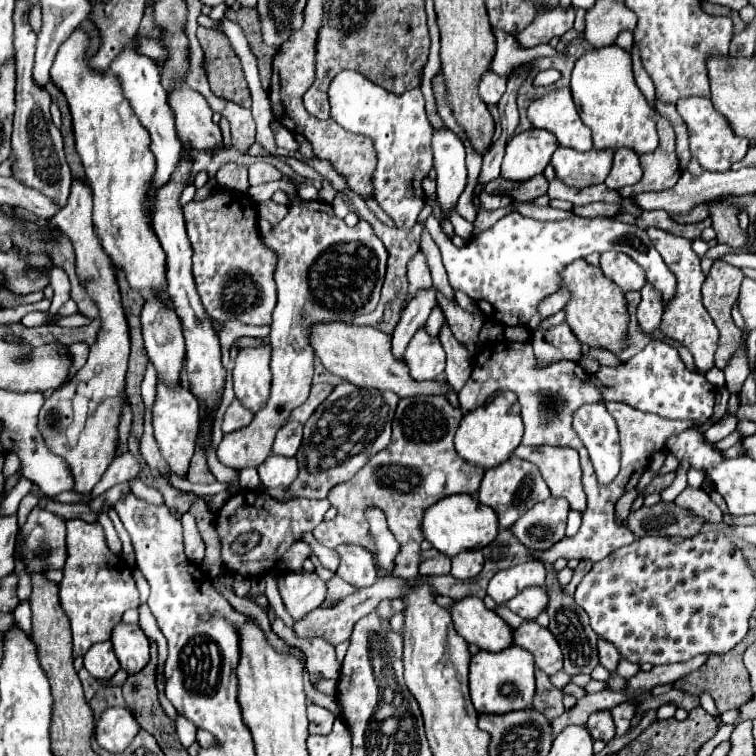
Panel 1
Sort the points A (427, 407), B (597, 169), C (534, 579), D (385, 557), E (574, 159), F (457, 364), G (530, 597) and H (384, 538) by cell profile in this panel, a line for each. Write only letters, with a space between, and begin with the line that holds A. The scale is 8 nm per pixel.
A
B E
C
D H
F
G

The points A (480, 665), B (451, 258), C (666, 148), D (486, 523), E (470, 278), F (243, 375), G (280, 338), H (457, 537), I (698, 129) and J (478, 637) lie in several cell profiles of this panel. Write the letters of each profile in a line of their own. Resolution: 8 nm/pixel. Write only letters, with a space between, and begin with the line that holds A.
A
B E
C
D H
F
G
I
J

